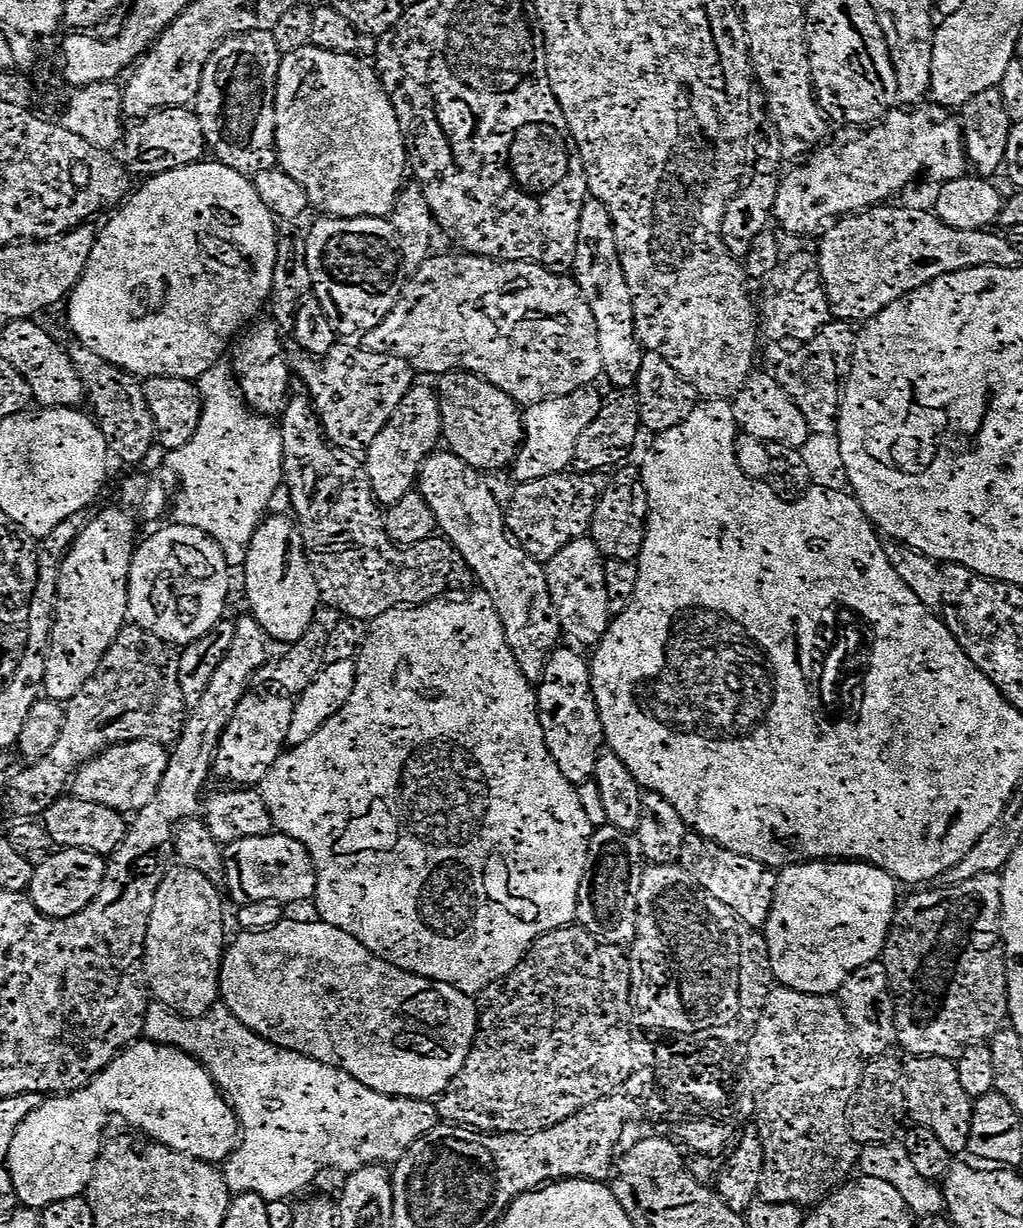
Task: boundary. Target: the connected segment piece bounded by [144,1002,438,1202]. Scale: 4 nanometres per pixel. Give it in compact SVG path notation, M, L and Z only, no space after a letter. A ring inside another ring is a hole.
M159 1002L151 1003L144 1023L144 1036L149 1040L155 1040L157 1043L170 1044L173 1048L183 1048L184 1051L192 1053L201 1064L205 1064L208 1073L216 1079L216 1087L228 1097L235 1108L240 1119L240 1131L242 1133L240 1145L233 1150L231 1156L222 1164L224 1180L228 1183L229 1191L234 1194L254 1192L266 1201L275 1202L275 1200L284 1200L287 1196L298 1195L303 1188L310 1187L319 1178L320 1172L326 1171L327 1168L341 1168L344 1174L351 1174L360 1168L364 1168L367 1164L395 1165L396 1161L402 1159L410 1150L410 1146L414 1146L414 1142L418 1142L427 1132L434 1130L438 1123L438 1108L432 1100L411 1100L405 1096L387 1096L384 1093L379 1093L378 1090L355 1080L353 1076L346 1074L341 1068L323 1064L314 1058L280 1048L278 1045L262 1039L257 1032L245 1026L231 1010L223 1006L212 1008L205 1016L188 1019Z

